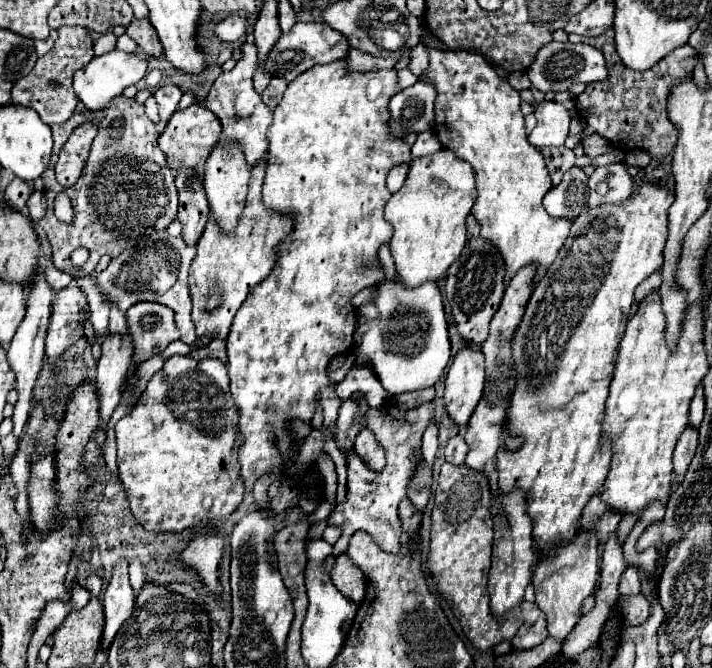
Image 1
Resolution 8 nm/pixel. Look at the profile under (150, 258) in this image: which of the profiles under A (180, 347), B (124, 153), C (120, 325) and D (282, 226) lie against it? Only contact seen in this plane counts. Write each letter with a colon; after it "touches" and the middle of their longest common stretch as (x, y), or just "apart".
A: touches (184, 342)
B: touches (138, 240)
C: touches (117, 308)
D: touches (191, 299)

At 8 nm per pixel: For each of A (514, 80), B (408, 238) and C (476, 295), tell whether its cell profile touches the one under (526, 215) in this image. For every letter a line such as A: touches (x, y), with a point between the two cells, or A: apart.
A: touches (511, 86)
B: touches (472, 171)
C: touches (491, 245)

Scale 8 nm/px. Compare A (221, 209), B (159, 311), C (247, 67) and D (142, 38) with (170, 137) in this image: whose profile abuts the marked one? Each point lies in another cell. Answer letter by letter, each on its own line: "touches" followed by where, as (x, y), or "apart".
A: touches (211, 151)
B: apart
C: touches (214, 115)
D: apart

